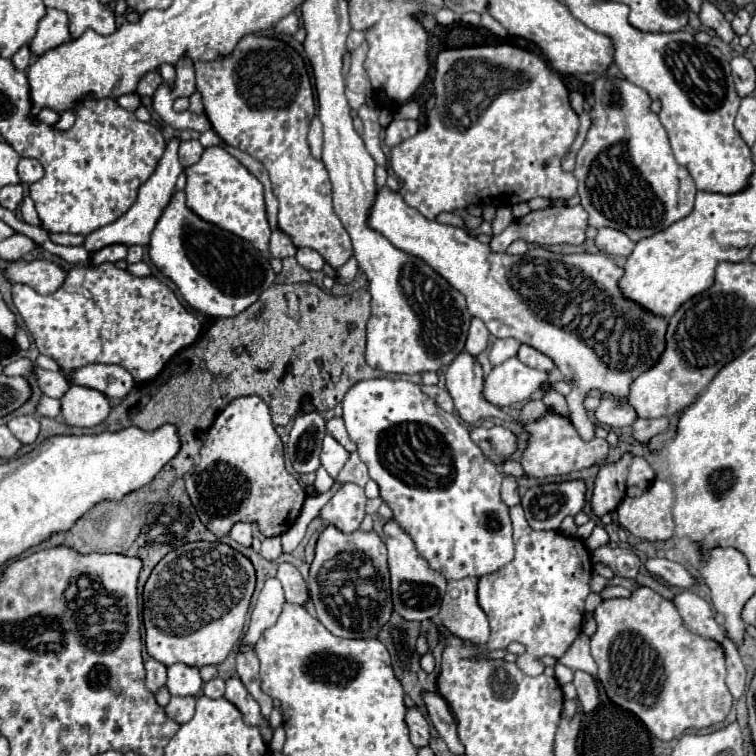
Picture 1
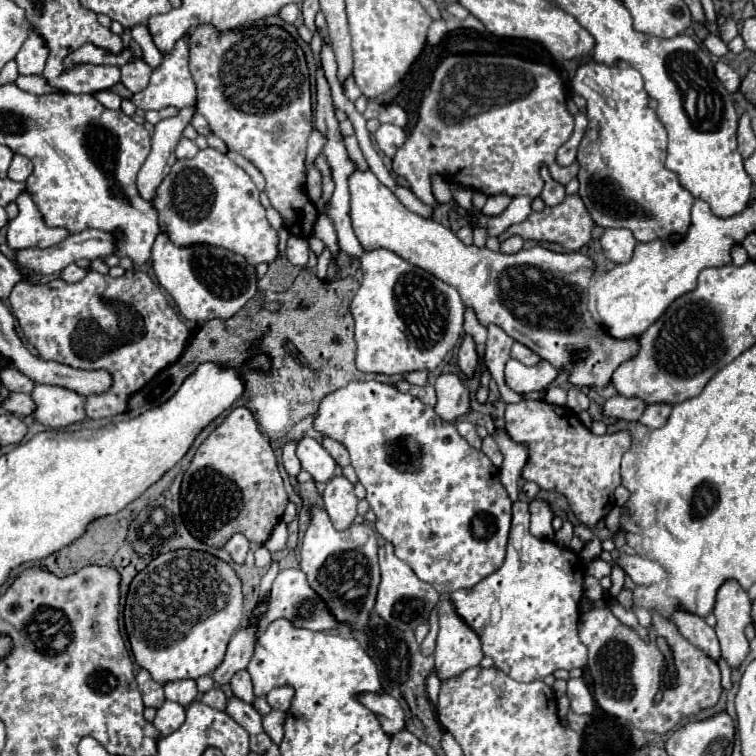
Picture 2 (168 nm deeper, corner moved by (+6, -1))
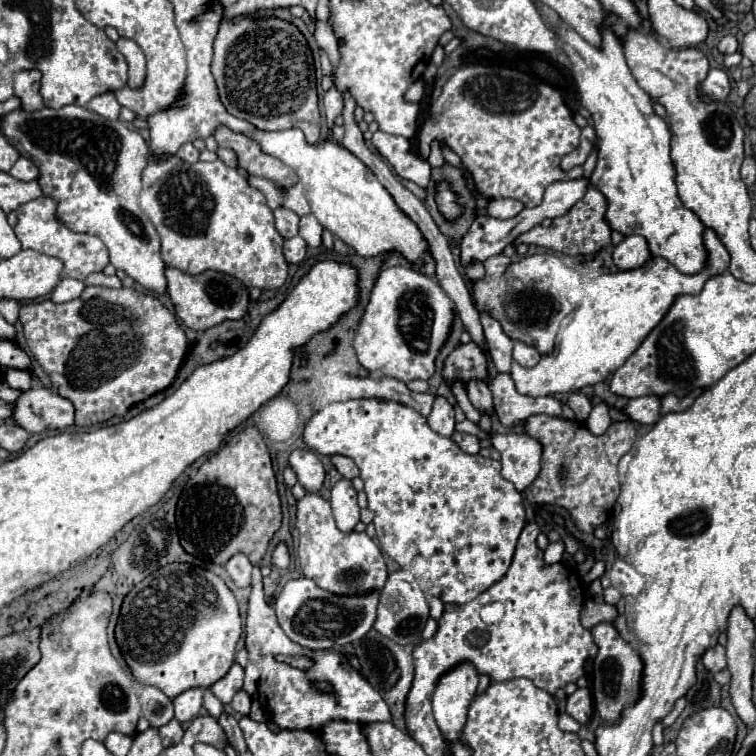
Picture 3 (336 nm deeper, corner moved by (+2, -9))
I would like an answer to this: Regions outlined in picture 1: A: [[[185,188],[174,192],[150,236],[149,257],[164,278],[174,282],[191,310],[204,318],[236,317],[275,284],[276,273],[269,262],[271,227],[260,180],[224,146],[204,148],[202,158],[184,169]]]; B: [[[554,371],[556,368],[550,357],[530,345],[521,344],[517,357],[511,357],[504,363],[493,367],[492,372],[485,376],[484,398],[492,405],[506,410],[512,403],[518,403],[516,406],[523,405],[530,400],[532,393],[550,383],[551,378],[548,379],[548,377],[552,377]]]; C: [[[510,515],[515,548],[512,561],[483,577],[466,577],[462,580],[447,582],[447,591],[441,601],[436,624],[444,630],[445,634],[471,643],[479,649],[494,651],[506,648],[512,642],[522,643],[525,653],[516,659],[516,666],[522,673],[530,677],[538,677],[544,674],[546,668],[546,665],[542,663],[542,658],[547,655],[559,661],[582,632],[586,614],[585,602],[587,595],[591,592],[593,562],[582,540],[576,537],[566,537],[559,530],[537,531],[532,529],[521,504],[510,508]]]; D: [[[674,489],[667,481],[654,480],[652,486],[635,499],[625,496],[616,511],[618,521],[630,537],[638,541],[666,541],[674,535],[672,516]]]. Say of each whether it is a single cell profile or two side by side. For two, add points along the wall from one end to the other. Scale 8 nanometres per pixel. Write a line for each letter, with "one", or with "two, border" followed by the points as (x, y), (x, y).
A: two, border (184, 191), (186, 205), (194, 213), (239, 236), (261, 252), (267, 253)
B: two, border (516, 357), (533, 368), (552, 373)
C: two, border (478, 578), (475, 586), (476, 600), (479, 608), (487, 618), (490, 631), (485, 648)
D: one

